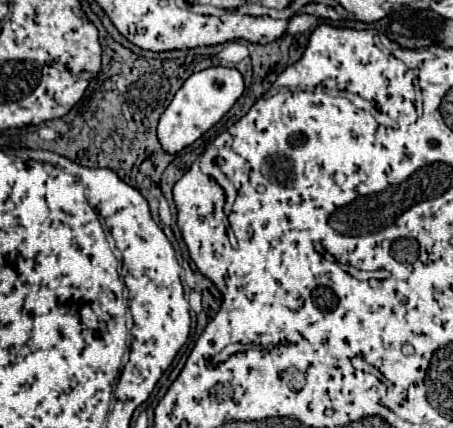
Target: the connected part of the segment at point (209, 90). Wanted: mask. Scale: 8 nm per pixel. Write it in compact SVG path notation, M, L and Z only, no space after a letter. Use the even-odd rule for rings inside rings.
M208 68L192 74L184 86L176 92L170 106L164 110L158 122L158 142L164 152L178 154L186 146L194 144L206 130L210 130L242 96L244 80L236 68Z

